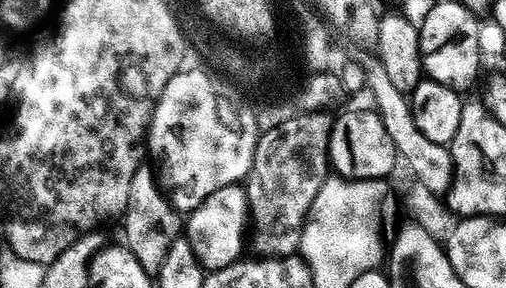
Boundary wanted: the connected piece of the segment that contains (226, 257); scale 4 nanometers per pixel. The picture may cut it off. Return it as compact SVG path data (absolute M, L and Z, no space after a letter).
M238 184L234 185L224 185L224 189L216 189L216 193L212 193L208 197L204 197L204 201L202 204L197 207L194 211L189 212L185 216L184 219L184 238L187 242L191 245L191 251L196 255L198 258L198 264L203 267L207 272L211 271L219 271L220 269L224 269L228 265L232 265L233 263L239 262L243 258L242 255L242 247L244 251L244 244L247 242L248 239L248 220L250 218L250 206L248 205L248 197L246 196L247 188L245 186L239 186Z

